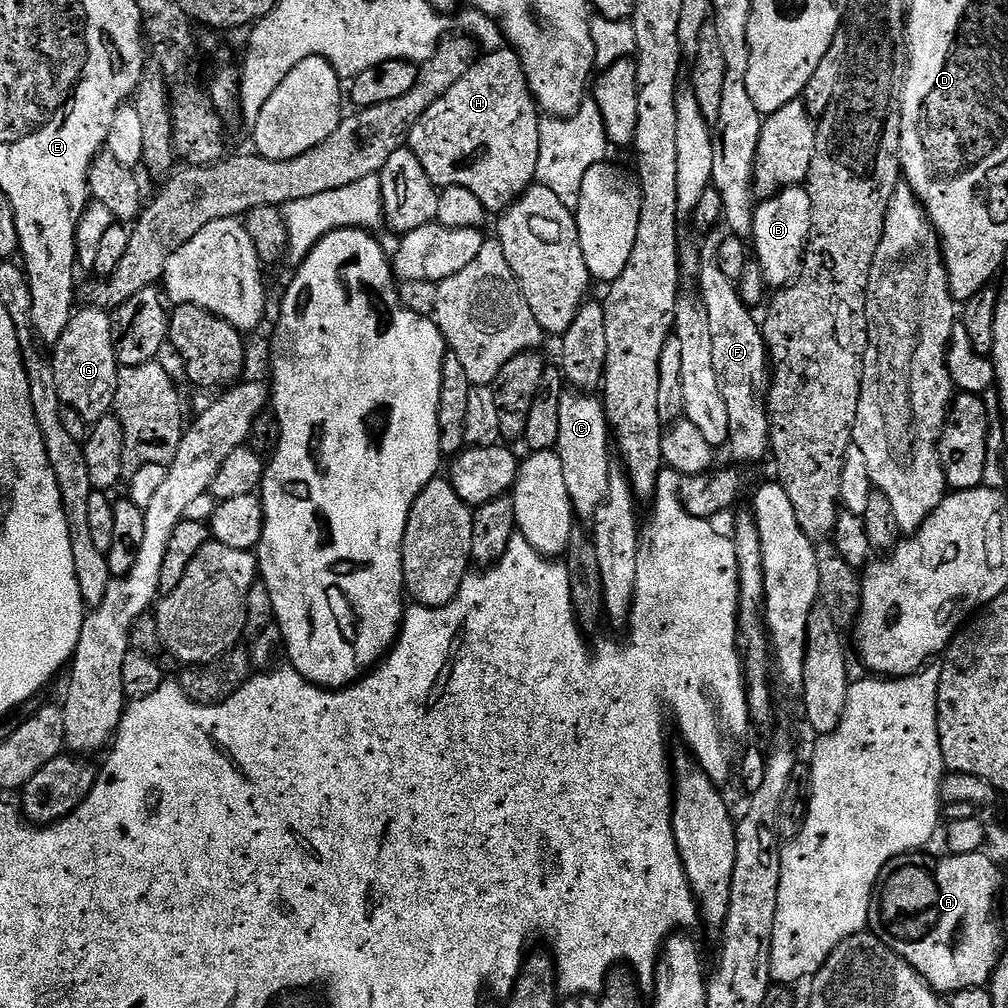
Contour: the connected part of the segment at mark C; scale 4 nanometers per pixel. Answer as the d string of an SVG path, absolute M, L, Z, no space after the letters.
M584 390L565 391L560 409L558 442L554 449L562 458L562 474L566 477L566 490L570 490L572 499L572 511L577 517L591 521L608 499L608 487L610 486L611 457L608 457L608 444L610 448L610 429L608 427L608 415L604 413L603 403L596 400L595 395Z

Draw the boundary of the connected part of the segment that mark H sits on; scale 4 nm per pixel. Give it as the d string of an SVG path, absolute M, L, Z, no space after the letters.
M500 46L485 56L483 53L418 118L407 147L422 162L422 170L437 189L462 186L488 213L503 214L536 180L541 119L518 54L511 47Z

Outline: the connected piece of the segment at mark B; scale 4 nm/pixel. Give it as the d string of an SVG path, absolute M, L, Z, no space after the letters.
M804 186L784 188L774 196L761 199L755 210L750 237L755 263L756 260L760 263L760 272L772 290L783 290L800 275L800 265L804 263L804 250L812 229L810 194Z

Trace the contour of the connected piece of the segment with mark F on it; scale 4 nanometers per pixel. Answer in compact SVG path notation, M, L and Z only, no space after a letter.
M713 230L703 237L704 245L699 245L700 279L699 299L704 302L706 318L710 318L710 339L714 349L714 374L718 374L718 390L722 390L722 399L726 401L726 414L730 417L730 434L726 445L727 451L732 451L732 456L737 465L756 464L770 452L772 442L772 422L768 419L768 398L766 389L770 384L770 361L768 347L764 345L764 333L759 319L752 317L750 309L744 305L740 297L737 281L726 278L722 274L722 266L718 266L718 246L722 236L719 231Z

